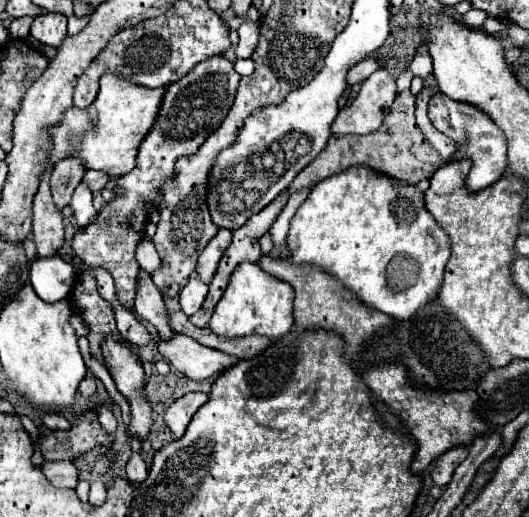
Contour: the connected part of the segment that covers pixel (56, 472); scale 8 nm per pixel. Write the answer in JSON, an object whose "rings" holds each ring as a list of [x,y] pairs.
{"rings":[[[46,461],[42,465],[42,473],[46,475],[46,479],[54,487],[72,487],[74,489],[78,485],[78,469],[74,463],[66,463],[66,461],[50,463],[50,461]]]}

